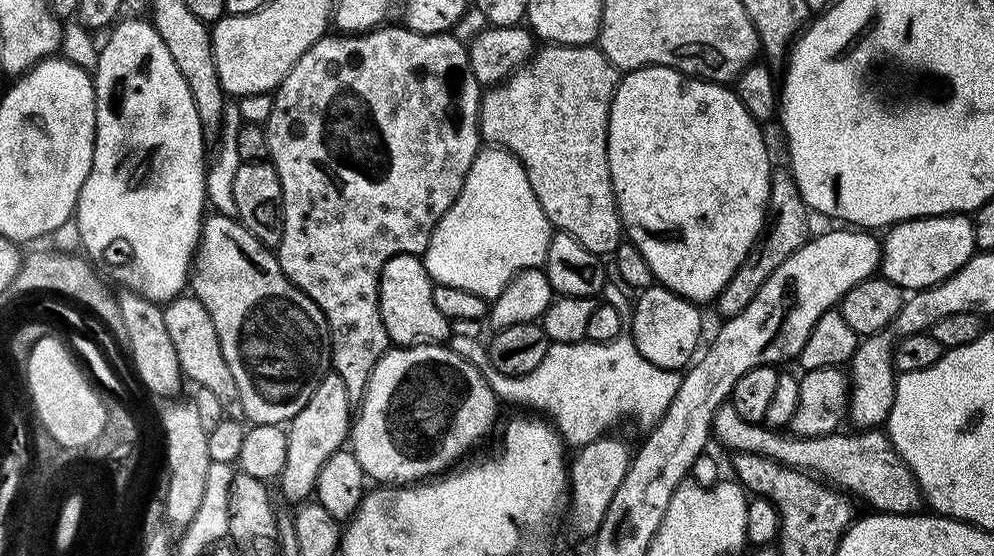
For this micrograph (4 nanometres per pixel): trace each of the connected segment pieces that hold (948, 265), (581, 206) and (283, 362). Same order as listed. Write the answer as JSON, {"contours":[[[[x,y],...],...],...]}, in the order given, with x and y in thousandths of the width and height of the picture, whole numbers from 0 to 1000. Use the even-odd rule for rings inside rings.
{"contours":[[[[955,385],[952,388],[925,388],[922,396],[906,396],[904,403],[896,405],[887,432],[885,457],[885,489],[890,504],[899,507],[910,522],[938,518],[955,504],[969,475],[983,451],[980,414],[977,394],[970,385]]],[[[551,79],[510,142],[492,156],[483,176],[484,203],[491,205],[502,173],[527,173],[527,230],[519,230],[519,209],[511,201],[507,216],[500,219],[499,230],[494,230],[491,219],[484,221],[482,243],[488,245],[492,261],[509,266],[521,284],[556,412],[581,428],[590,450],[601,457],[615,457],[626,437],[624,379],[620,376],[620,351],[612,297],[612,214],[625,142],[625,131],[603,85],[596,79]]],[[[218,385],[206,387],[205,401],[201,405],[201,437],[197,442],[197,459],[193,464],[191,484],[191,525],[192,531],[199,536],[199,543],[203,543],[203,550],[207,550],[207,558],[211,558],[211,574],[215,579],[215,594],[219,594],[223,644],[227,644],[227,658],[231,658],[231,665],[235,673],[235,687],[239,694],[239,710],[243,714],[245,755],[254,763],[289,764],[308,730],[313,710],[319,701],[321,689],[331,671],[334,658],[334,606],[324,558],[320,558],[317,543],[304,522],[300,522],[300,514],[296,514],[292,507],[292,500],[288,500],[279,455],[273,444],[266,441],[238,392]]]]}

